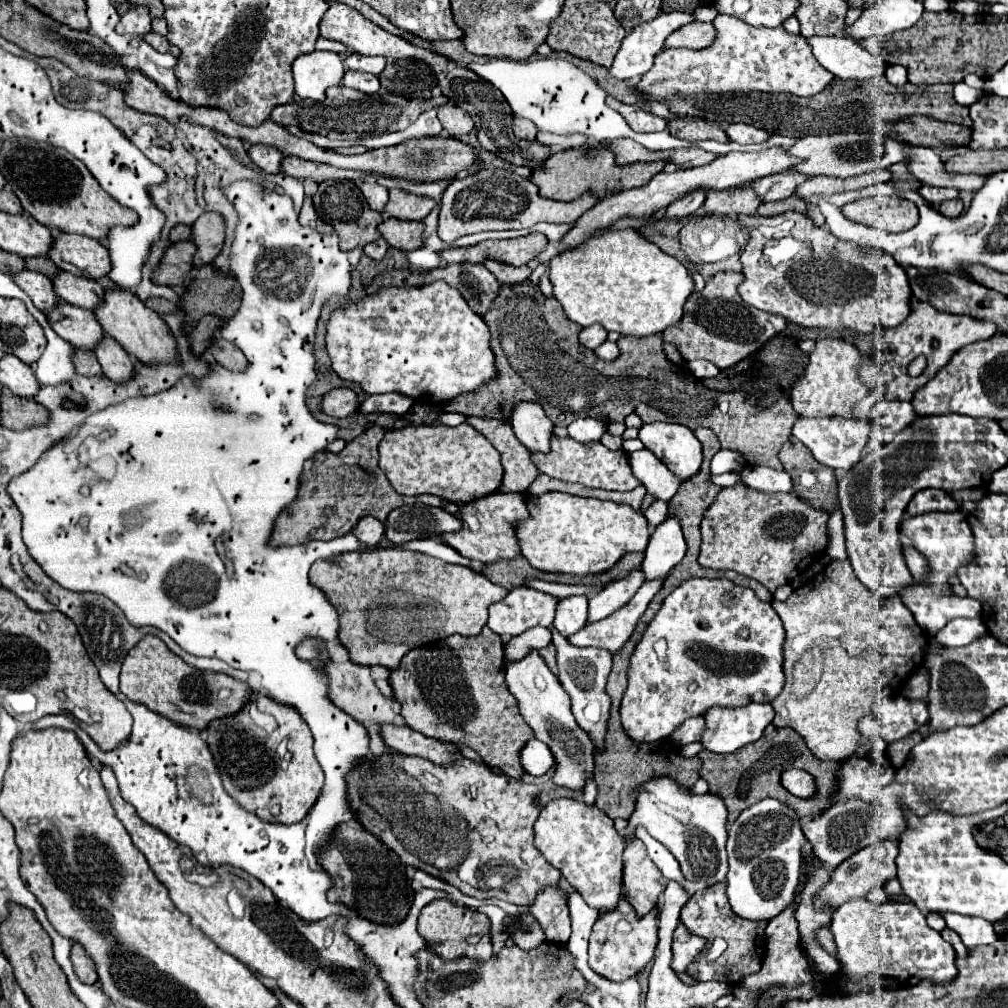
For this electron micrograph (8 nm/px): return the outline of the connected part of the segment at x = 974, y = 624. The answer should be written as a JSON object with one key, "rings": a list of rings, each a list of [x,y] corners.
{"rings":[[[952,619],[948,621],[934,637],[934,641],[938,645],[950,645],[950,647],[962,647],[968,645],[972,641],[976,641],[976,637],[982,637],[986,633],[986,627],[982,625],[982,621],[974,621],[974,619]]]}

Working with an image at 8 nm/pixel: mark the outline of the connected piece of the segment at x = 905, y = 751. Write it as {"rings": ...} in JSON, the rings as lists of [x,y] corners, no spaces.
{"rings":[[[918,731],[912,733],[910,737],[902,739],[902,741],[896,741],[896,743],[890,747],[890,753],[888,753],[888,757],[892,759],[892,765],[894,765],[896,769],[904,767],[906,761],[908,761],[908,757],[910,757],[912,747],[914,747],[916,743],[920,743],[920,741],[922,741],[922,735],[920,735]]]}

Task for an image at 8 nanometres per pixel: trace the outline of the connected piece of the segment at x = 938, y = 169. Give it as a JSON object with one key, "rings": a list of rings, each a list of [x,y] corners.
{"rings":[[[910,147],[908,169],[916,179],[928,185],[936,185],[936,187],[976,191],[984,185],[982,175],[960,175],[960,173],[946,171],[942,159],[932,149],[926,149],[926,147]]]}

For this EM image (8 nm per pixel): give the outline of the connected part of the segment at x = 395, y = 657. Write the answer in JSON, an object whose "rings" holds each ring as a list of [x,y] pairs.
{"rings":[[[402,547],[352,551],[336,555],[330,561],[316,561],[310,567],[310,583],[326,593],[328,601],[338,611],[338,639],[346,647],[350,661],[360,665],[382,665],[388,669],[396,669],[400,657],[430,641],[446,639],[454,633],[476,637],[488,621],[490,603],[500,601],[508,593],[508,589],[492,583],[488,577],[472,571],[470,567],[450,565]]]}

